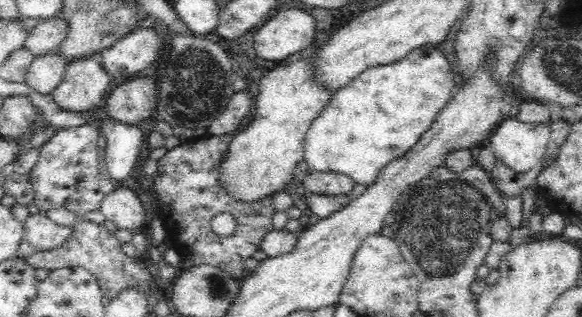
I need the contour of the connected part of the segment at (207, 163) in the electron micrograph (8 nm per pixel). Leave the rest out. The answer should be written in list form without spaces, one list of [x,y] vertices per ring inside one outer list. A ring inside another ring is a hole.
[[[207,133],[205,136],[199,138],[190,138],[184,143],[170,149],[158,161],[157,172],[151,176],[151,193],[157,200],[158,209],[160,211],[160,218],[163,220],[163,225],[167,231],[167,243],[170,247],[176,249],[180,256],[178,268],[180,271],[185,271],[194,266],[201,266],[202,264],[210,264],[233,275],[234,278],[243,281],[248,275],[249,271],[244,265],[246,259],[250,259],[254,255],[254,251],[261,249],[260,243],[262,239],[274,231],[274,203],[272,203],[272,196],[276,192],[272,192],[269,196],[258,198],[257,200],[240,200],[234,199],[234,196],[228,191],[228,186],[222,182],[222,167],[223,162],[228,158],[232,139],[236,133],[212,135]],[[220,213],[230,213],[236,219],[236,228],[234,233],[228,236],[220,236],[212,230],[212,217],[220,215]]]

